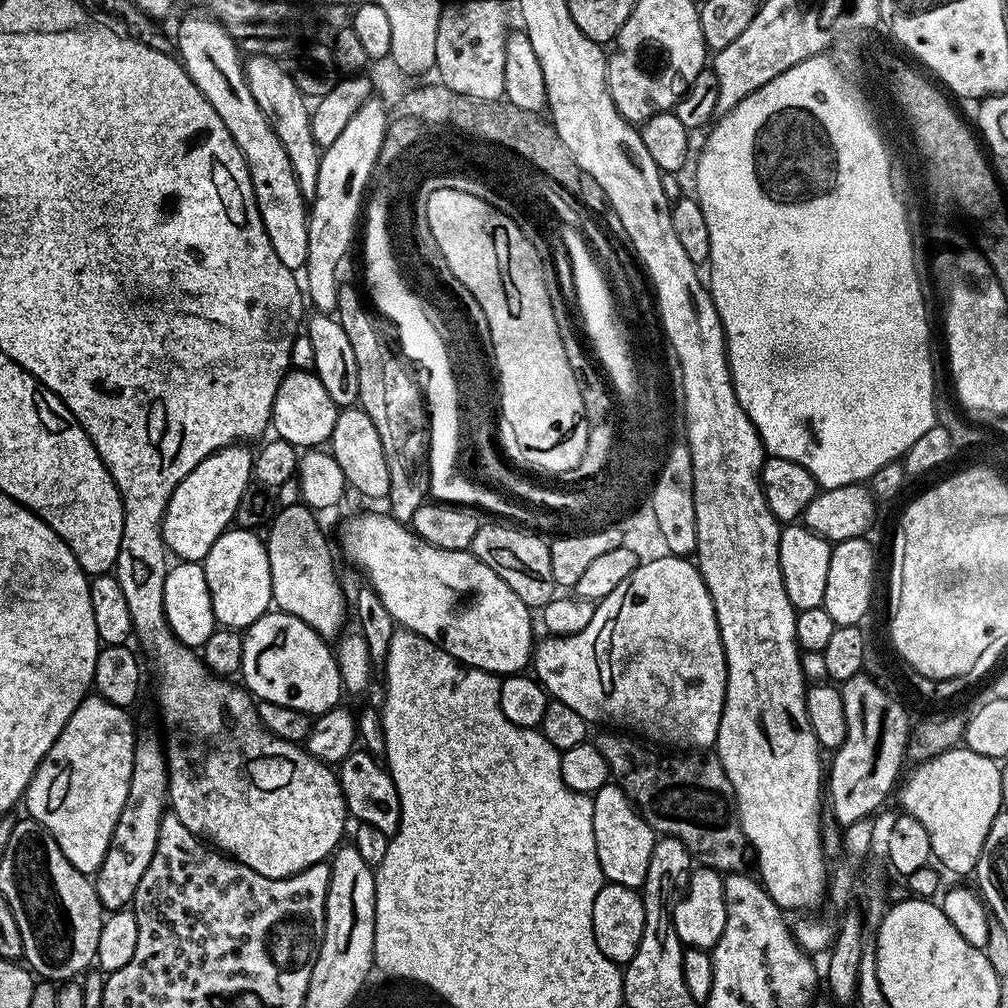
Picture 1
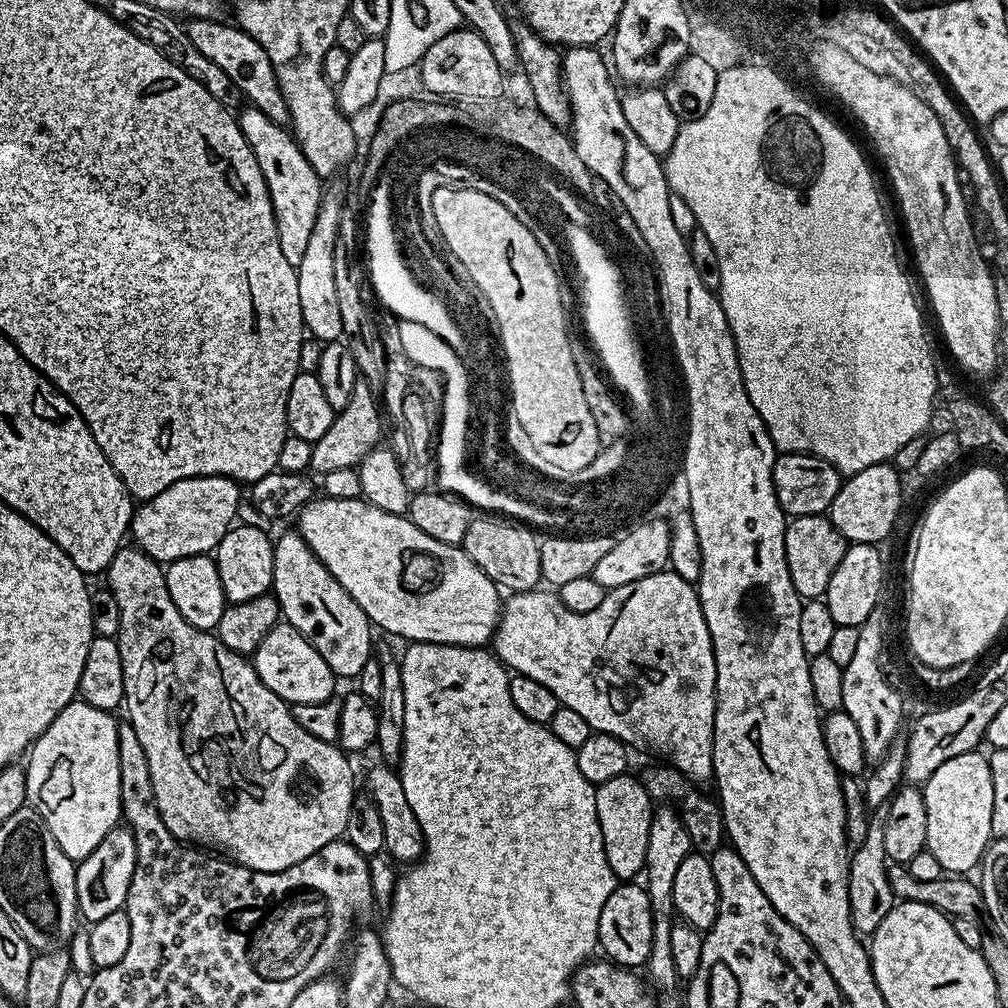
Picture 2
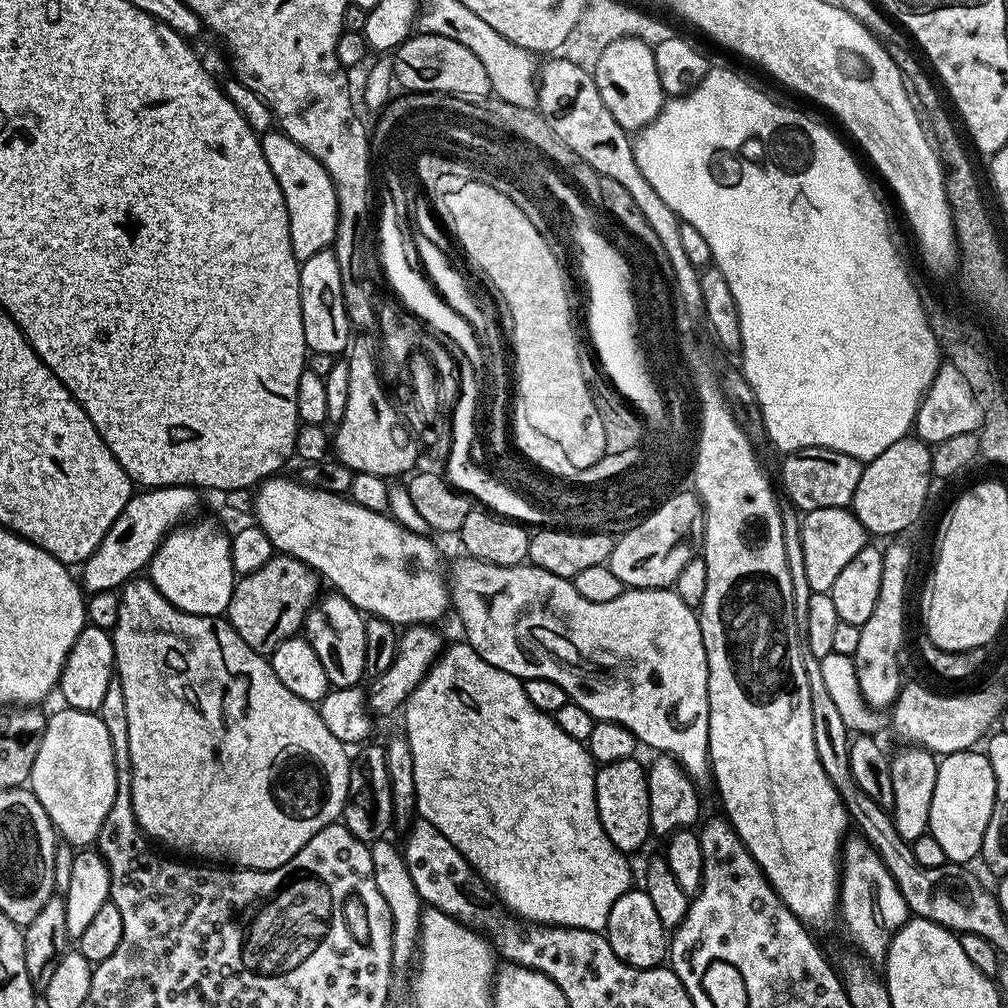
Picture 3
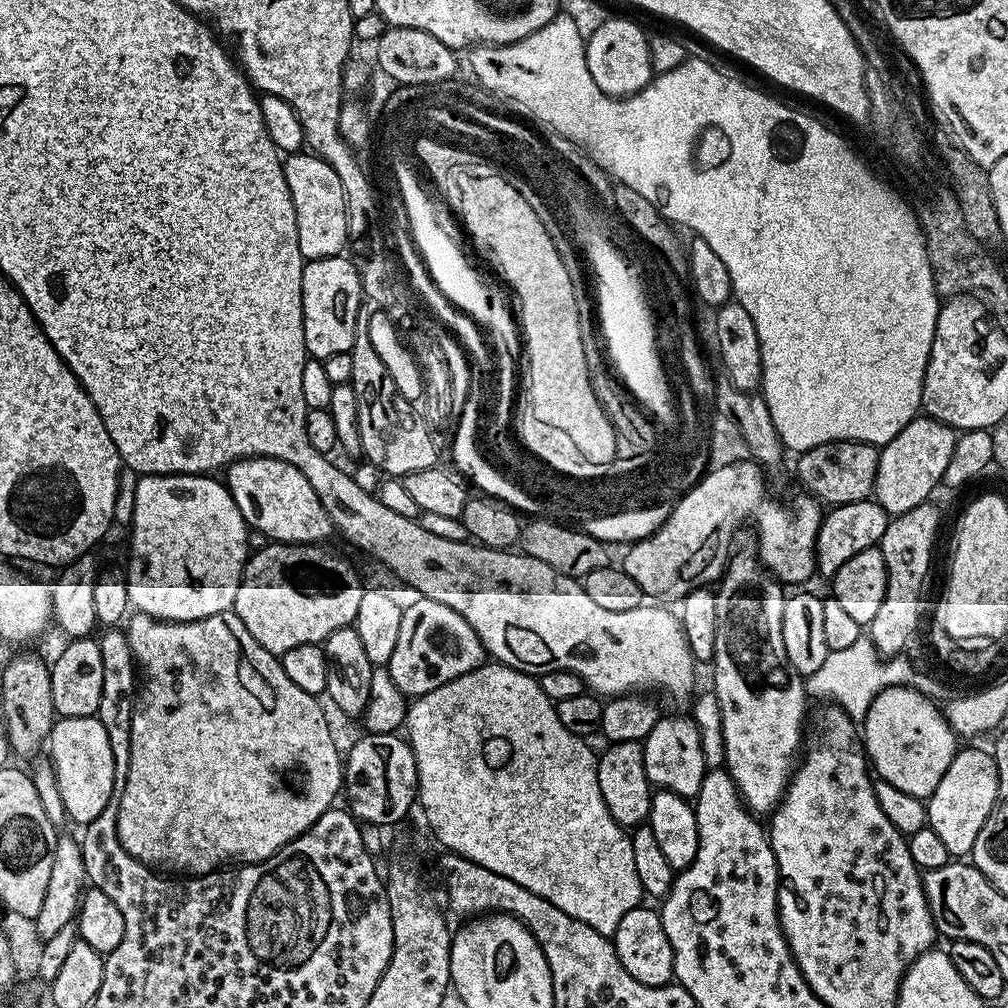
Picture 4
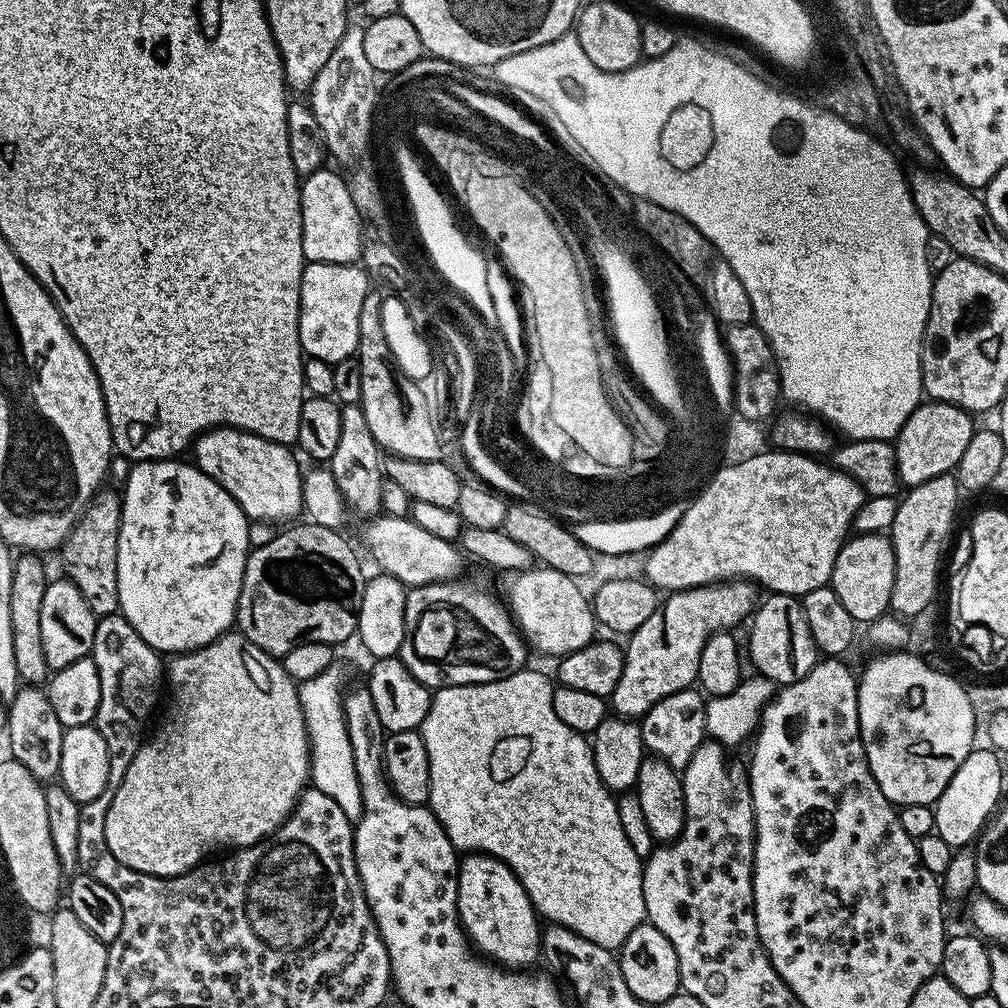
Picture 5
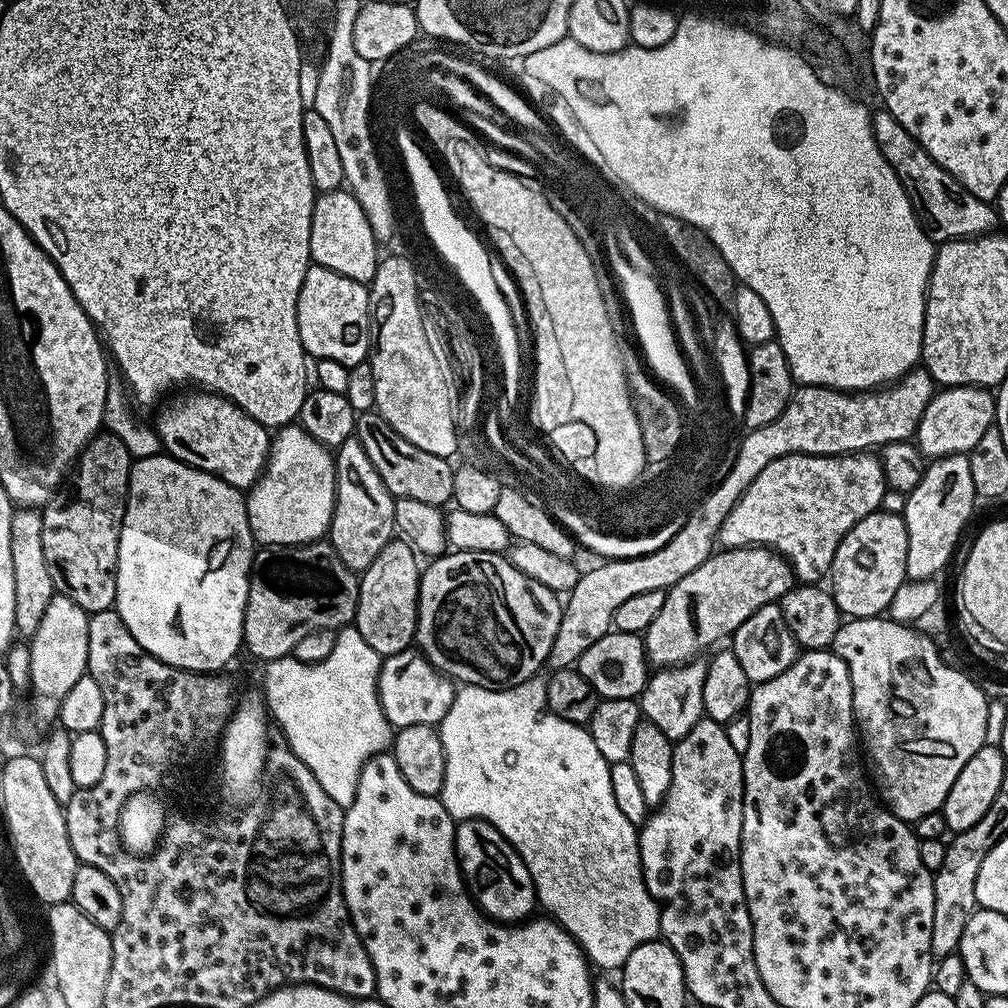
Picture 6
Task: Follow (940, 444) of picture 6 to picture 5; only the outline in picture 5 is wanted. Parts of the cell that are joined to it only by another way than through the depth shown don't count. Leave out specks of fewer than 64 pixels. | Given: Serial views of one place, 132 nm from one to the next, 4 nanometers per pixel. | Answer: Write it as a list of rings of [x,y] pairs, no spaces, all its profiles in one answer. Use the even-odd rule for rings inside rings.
[[[941,400],[921,402],[906,418],[899,434],[894,437],[896,461],[901,485],[917,488],[930,478],[947,476],[962,458],[974,431],[973,413]]]

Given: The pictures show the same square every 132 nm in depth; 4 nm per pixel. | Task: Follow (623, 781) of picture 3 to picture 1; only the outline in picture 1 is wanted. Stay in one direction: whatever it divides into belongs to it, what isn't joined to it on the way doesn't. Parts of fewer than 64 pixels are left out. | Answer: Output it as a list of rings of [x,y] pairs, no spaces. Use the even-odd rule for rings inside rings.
[[[614,782],[603,784],[592,796],[594,806],[594,846],[602,874],[609,884],[643,889],[646,882],[646,866],[650,866],[650,854],[658,839],[657,833],[644,821],[636,805],[628,799]]]

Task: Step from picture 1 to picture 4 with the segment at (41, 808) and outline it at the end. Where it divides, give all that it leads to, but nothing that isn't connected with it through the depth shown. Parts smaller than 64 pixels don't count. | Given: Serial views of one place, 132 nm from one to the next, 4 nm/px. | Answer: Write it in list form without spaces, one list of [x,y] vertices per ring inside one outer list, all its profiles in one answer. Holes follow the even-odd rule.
[[[95,715],[57,719],[46,748],[56,771],[58,790],[62,790],[67,819],[77,820],[77,825],[83,826],[98,818],[98,814],[102,814],[102,806],[110,803],[114,796],[114,754],[110,750],[106,726],[102,726]]]

